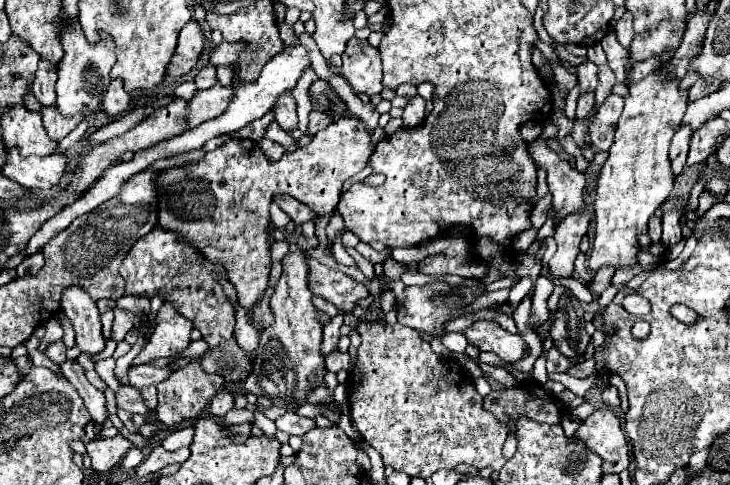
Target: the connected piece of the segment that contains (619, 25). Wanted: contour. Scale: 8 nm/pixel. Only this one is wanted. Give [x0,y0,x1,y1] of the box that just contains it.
[614,12,634,48]

